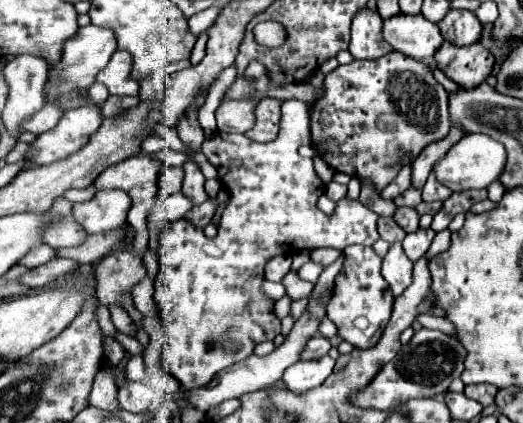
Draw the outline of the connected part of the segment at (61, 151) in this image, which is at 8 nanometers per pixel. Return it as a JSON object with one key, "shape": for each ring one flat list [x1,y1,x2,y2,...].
{"shape":[[92,105,70,109,60,117,54,129,36,137,36,141,26,153,26,161,36,165,50,165,58,159,64,159,70,153,76,153,80,147,84,147,90,135,96,133,100,125,100,107]]}

